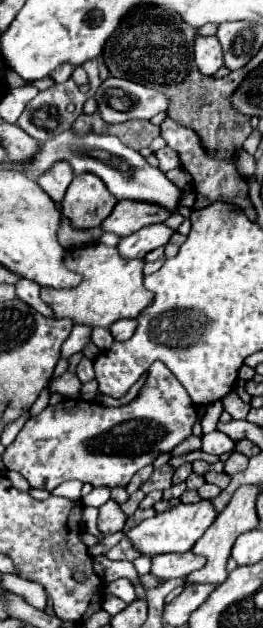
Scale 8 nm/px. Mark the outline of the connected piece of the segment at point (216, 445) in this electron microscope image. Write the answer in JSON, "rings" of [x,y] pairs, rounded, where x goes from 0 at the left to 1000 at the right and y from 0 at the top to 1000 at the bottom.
{"rings":[[[810,685],[795,691],[772,694],[772,710],[764,717],[787,720],[787,723],[817,723],[817,726],[840,726],[856,720],[878,720],[894,710],[894,704],[840,685]]]}

